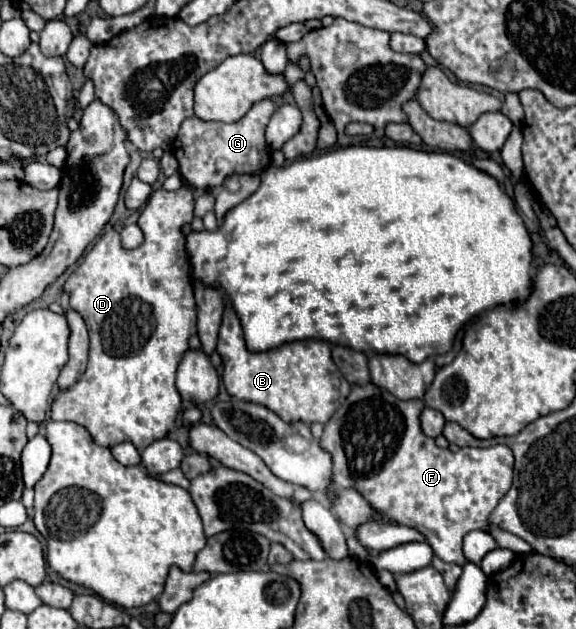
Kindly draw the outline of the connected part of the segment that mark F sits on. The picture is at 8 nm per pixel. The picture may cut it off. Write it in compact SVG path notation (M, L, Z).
M369 383L365 387L353 385L347 401L337 409L337 413L329 419L325 425L321 447L333 455L333 485L335 487L349 487L357 489L375 509L383 511L389 523L409 525L421 531L427 539L427 543L433 547L435 555L447 563L465 565L465 555L461 549L465 533L473 529L491 531L497 543L501 543L503 549L511 549L513 553L535 553L529 543L523 539L499 531L497 527L489 525L487 517L499 503L499 499L509 491L511 479L513 479L513 453L507 445L493 445L487 449L475 449L475 447L461 447L459 451L441 449L435 445L431 437L425 437L421 433L419 415L423 409L423 401L411 399L401 401L395 399L389 391Z

